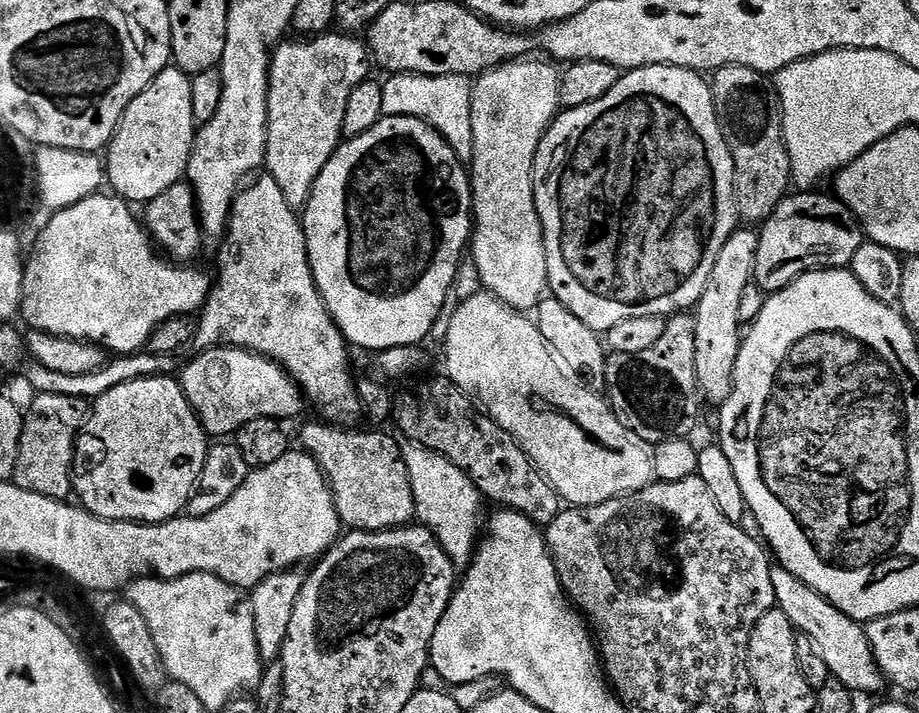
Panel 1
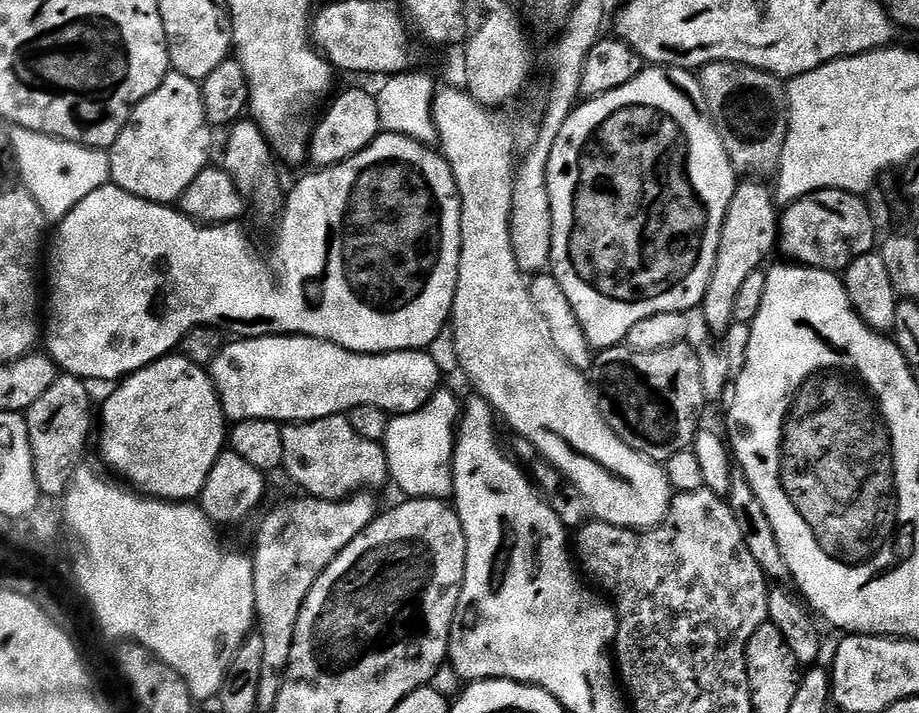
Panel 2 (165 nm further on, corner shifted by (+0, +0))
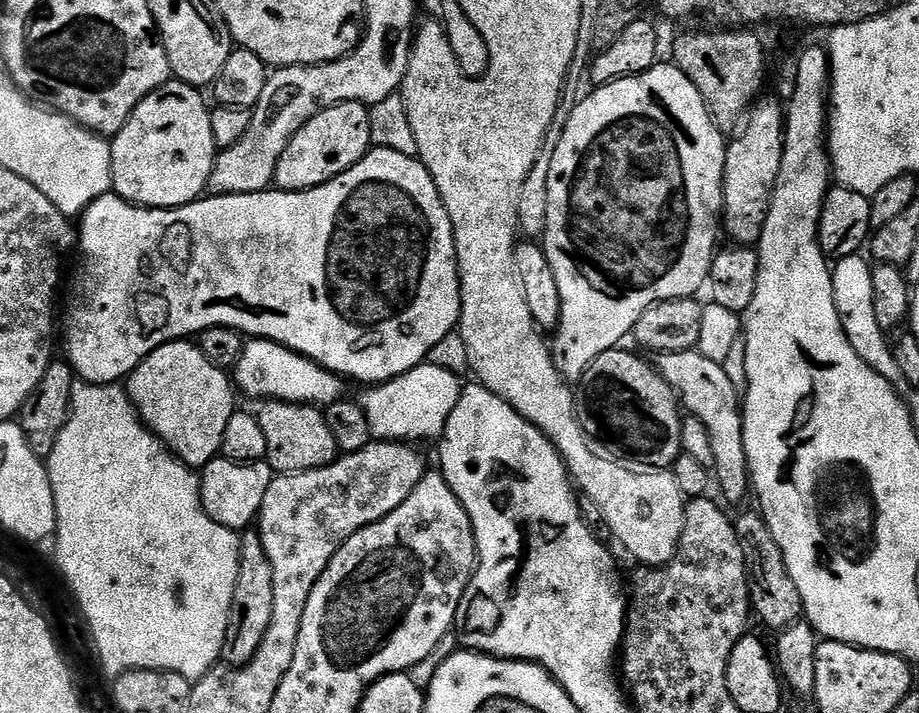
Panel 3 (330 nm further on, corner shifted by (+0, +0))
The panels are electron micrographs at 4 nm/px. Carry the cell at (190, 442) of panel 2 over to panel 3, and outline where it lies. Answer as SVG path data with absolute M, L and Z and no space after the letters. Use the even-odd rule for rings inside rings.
M183 339L158 346L127 377L126 391L144 426L186 467L203 470L220 455L226 422L238 410L238 392L233 377L207 360L195 343Z

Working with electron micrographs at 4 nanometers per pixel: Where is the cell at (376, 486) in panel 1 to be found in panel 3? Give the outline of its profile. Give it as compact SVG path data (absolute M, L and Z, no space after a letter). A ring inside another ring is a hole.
M265 400L255 413L258 422L266 434L266 463L272 467L273 473L305 472L332 464L338 458L338 449L334 442L334 434L330 434L330 426L326 426L326 418L319 407L311 404L291 404L285 400Z

